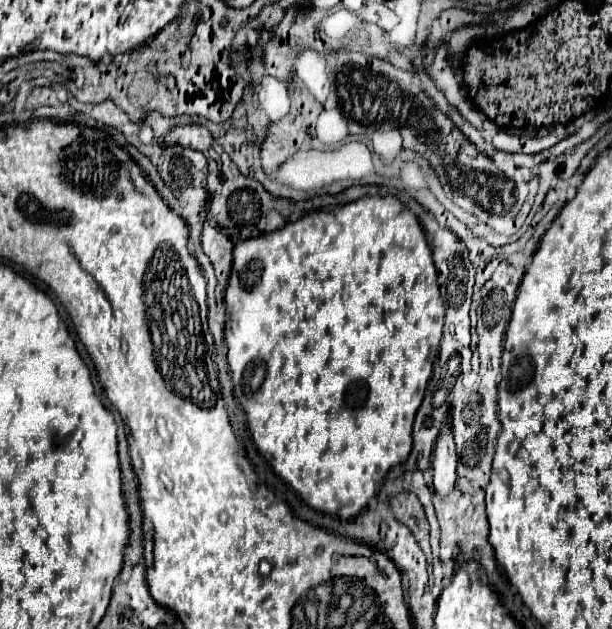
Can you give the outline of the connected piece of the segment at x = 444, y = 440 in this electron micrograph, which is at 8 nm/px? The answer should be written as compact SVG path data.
M445 422L433 448L433 488L441 498L449 496L455 490L457 462L459 460L455 454L453 434L449 428L449 422Z

